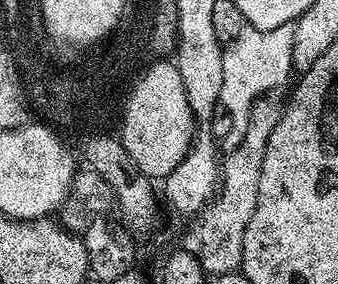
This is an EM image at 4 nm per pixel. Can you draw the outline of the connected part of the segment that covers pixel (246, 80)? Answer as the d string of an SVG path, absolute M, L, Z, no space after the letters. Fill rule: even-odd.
M287 28L256 31L254 35L255 37L244 35L223 50L223 92L219 96L219 104L230 110L232 121L239 126L246 125L252 111L251 103L254 102L259 88L271 88L274 84L281 83L283 75L289 69Z

